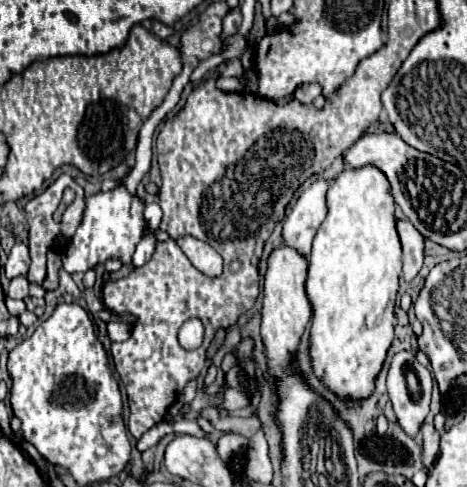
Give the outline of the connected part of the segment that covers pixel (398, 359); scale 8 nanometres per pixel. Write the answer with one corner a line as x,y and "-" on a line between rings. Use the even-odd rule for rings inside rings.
400,351
392,357
386,387
388,387
388,397
390,397
390,403
394,407
394,413
398,417
398,425
402,427
402,431
408,437
414,437
420,431
420,427
428,415
430,391
432,391
430,371
414,359
414,351

